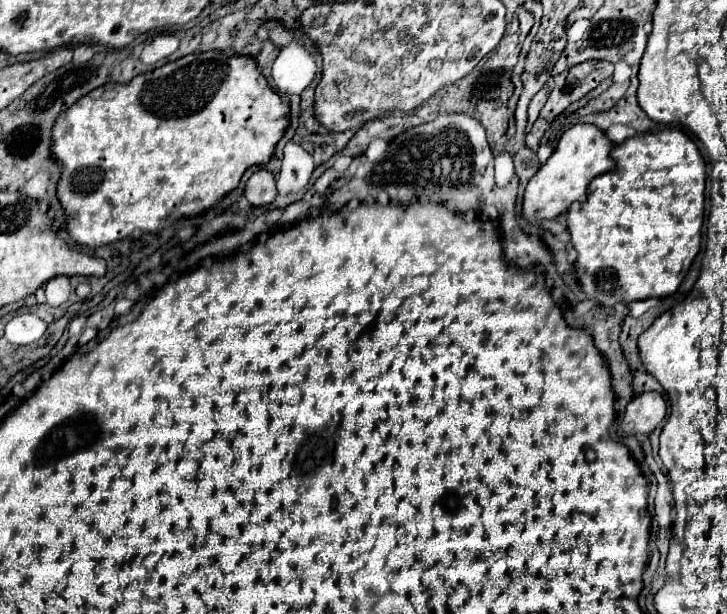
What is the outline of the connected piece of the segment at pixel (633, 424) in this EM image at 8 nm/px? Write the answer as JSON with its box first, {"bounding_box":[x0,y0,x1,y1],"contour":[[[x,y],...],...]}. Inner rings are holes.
{"bounding_box":[620,392,666,434],"contour":[[[644,392],[632,398],[626,406],[620,428],[624,434],[650,434],[666,416],[666,400],[658,392]]]}

